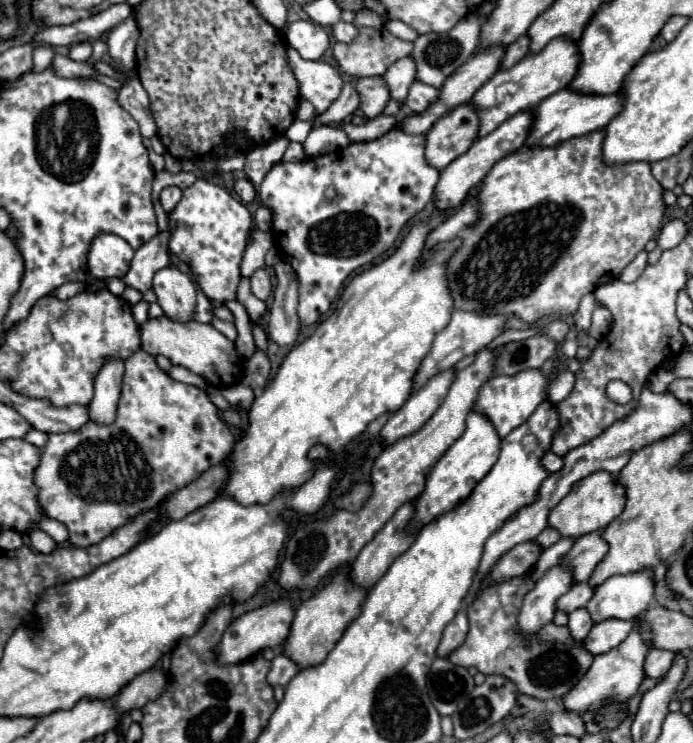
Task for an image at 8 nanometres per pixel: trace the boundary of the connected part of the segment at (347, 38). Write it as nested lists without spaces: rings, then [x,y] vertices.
[[[338,22],[334,26],[334,36],[338,42],[352,42],[352,38],[356,38],[356,34],[358,34],[358,28],[354,24]]]

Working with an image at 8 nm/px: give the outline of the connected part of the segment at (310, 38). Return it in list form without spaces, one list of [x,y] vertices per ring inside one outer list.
[[[296,20],[288,24],[286,40],[304,60],[320,60],[330,48],[328,32],[310,20]]]

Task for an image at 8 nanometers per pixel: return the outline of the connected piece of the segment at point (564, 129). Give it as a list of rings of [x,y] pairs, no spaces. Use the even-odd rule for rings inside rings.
[[[562,88],[556,94],[548,96],[540,102],[534,110],[534,126],[526,140],[526,144],[538,144],[538,146],[556,146],[564,140],[584,136],[588,132],[594,132],[598,128],[604,128],[616,114],[620,112],[620,92],[616,94],[580,94],[570,88]]]

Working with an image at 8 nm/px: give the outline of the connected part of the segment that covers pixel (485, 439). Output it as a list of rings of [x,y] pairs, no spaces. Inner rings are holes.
[[[472,412],[466,420],[464,434],[446,450],[446,454],[436,462],[432,472],[428,474],[428,482],[420,498],[416,498],[416,514],[412,518],[412,528],[420,528],[446,510],[452,510],[458,502],[468,498],[468,494],[474,490],[476,482],[480,482],[488,470],[494,466],[500,454],[500,436],[496,426],[490,422],[488,416],[482,412]]]

